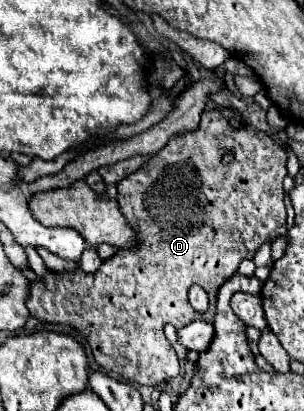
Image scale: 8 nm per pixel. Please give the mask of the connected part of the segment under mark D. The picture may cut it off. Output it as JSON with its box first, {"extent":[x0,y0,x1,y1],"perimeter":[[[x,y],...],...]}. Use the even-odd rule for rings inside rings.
{"extent":[28,110,288,386],"perimeter":[[[218,110],[204,112],[196,130],[170,138],[142,168],[118,182],[118,204],[136,232],[136,244],[116,250],[112,258],[102,262],[96,274],[85,273],[78,266],[74,274],[50,272],[40,282],[32,282],[28,296],[30,314],[42,322],[72,326],[90,344],[96,362],[106,372],[118,374],[124,380],[156,386],[166,382],[166,378],[178,376],[180,364],[164,334],[164,324],[170,322],[182,328],[194,320],[214,320],[218,288],[238,272],[238,264],[244,258],[254,258],[258,248],[286,224],[282,190],[282,180],[288,174],[286,162],[286,148],[278,146],[266,132],[252,126],[232,128]],[[226,152],[234,156],[230,164],[222,162]],[[192,284],[200,284],[210,296],[210,306],[204,314],[190,316],[186,292]]]}

